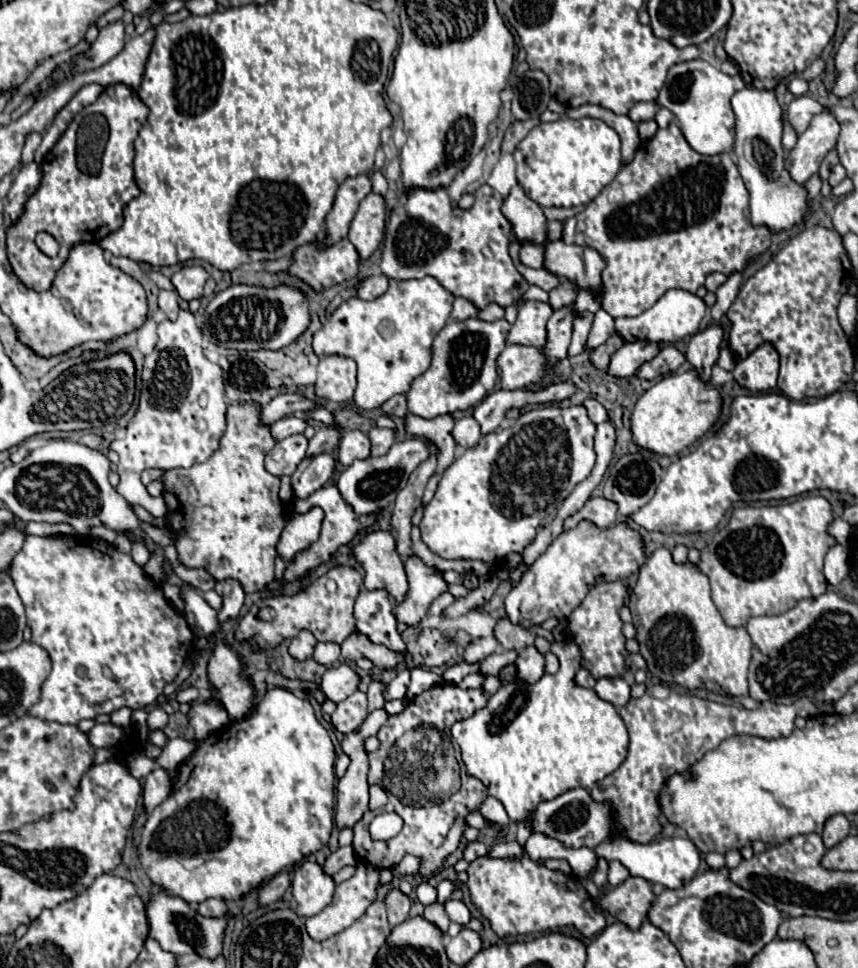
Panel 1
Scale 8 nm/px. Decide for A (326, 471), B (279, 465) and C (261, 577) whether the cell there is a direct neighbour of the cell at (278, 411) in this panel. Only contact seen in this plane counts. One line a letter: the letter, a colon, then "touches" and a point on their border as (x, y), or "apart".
A: apart
B: apart
C: touches (259, 418)

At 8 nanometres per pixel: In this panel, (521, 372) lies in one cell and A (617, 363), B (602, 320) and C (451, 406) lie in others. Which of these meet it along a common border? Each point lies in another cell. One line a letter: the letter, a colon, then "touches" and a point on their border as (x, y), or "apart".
A: apart
B: apart
C: touches (497, 365)

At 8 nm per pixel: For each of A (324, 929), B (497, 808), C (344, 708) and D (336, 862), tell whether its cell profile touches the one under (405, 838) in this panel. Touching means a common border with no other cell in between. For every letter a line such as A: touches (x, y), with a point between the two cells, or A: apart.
A: touches (371, 865)
B: touches (482, 803)
C: apart
D: touches (355, 853)

